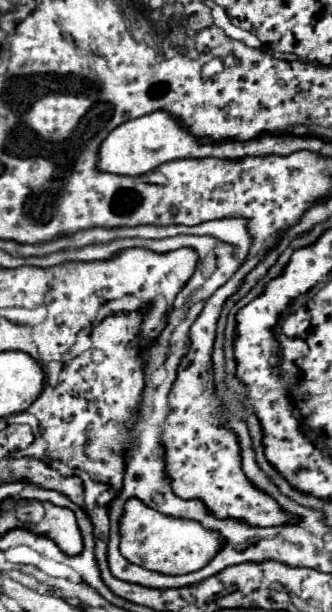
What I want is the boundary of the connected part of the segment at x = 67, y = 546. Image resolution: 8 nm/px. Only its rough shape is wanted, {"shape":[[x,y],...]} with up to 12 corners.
{"shape":[[45,502],[29,528],[49,536],[67,556],[83,552],[73,510]]}

